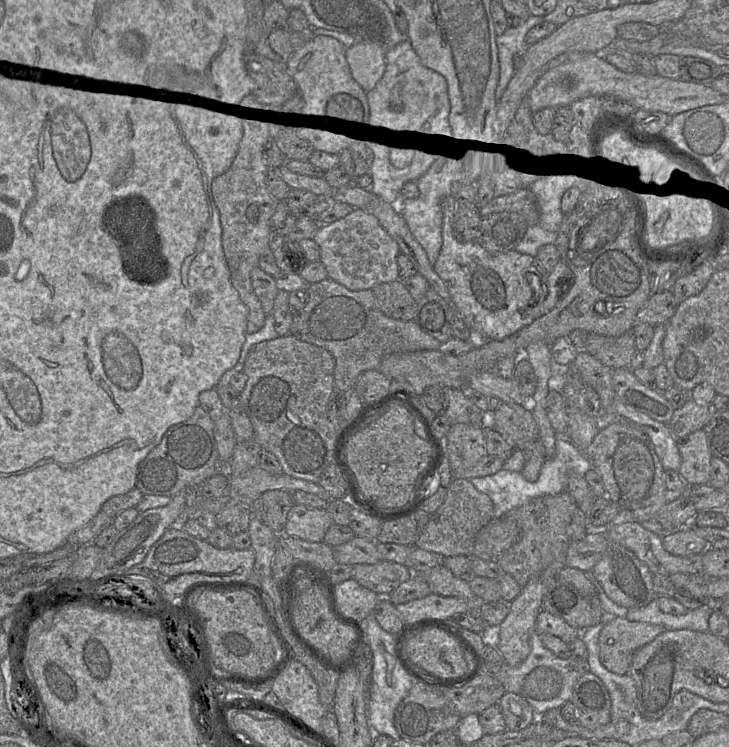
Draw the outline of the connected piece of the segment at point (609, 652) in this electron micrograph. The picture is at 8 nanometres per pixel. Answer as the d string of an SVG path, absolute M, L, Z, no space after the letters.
M606 617L599 634L600 662L612 673L627 674L633 654L664 631L666 629L661 625Z

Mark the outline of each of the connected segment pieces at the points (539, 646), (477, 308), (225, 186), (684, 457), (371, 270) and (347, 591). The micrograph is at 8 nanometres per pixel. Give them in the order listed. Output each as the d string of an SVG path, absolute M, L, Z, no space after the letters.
M535 630L530 638L530 646L529 655L520 664L510 667L503 660L503 668L495 677L505 692L515 693L524 698L535 715L539 716L551 709L560 709L570 701L575 683L587 671L587 661L576 662L571 657L568 659L557 657L544 646L540 634Z
M449 195L441 202L443 243L433 268L447 285L456 313L474 335L478 339L502 340L545 315L543 314L543 302L547 295L546 277L548 274L541 269L535 257L530 255L519 253L516 250L491 254L477 241L460 242L457 240L453 231L456 200L454 195Z
M256 89L247 91L241 99L241 133L235 159L230 168L216 177L211 185L212 199L219 211L222 228L222 247L231 275L231 283L248 309L247 334L259 331L265 324L266 314L256 296L251 271L259 265L261 255L269 248L272 230L269 225L278 200L268 190L268 168L263 161L265 146L274 139L263 122L264 97Z
M703 429L677 440L681 456L679 475L689 485L708 484L710 477L711 453Z
M354 209L340 220L327 226L319 226L312 240L319 247L320 262L325 266L328 278L351 291L372 290L378 284L399 279L397 257L400 250L398 244L381 226L377 218L363 209Z
M351 578L335 585L332 598L337 612L350 620L363 621L383 596L361 586Z

